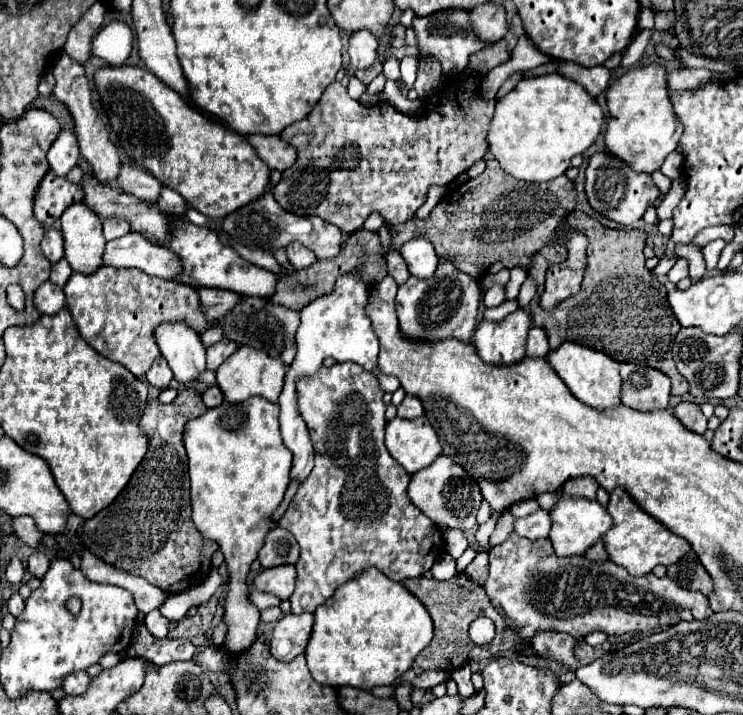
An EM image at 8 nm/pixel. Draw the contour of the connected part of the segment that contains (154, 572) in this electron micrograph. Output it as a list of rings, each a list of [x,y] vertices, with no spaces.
[[[186,387],[178,393],[178,397],[164,405],[158,399],[150,399],[146,403],[146,411],[140,419],[140,427],[148,435],[148,453],[144,455],[142,463],[138,465],[136,473],[128,481],[126,489],[116,497],[116,501],[102,509],[96,517],[88,519],[84,523],[80,541],[82,545],[92,551],[98,559],[114,565],[116,569],[128,571],[132,575],[144,577],[148,583],[160,587],[166,593],[182,593],[196,585],[200,585],[208,573],[210,573],[210,559],[218,545],[214,541],[204,539],[196,525],[190,519],[190,481],[188,481],[188,459],[186,449],[182,443],[184,425],[206,411],[206,405],[202,403],[200,393],[194,387]]]

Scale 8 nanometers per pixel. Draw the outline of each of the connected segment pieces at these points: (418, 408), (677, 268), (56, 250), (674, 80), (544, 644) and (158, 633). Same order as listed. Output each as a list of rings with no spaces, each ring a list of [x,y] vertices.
[[[406,395],[406,399],[398,405],[398,417],[404,417],[404,419],[416,419],[424,413],[422,409],[422,403],[418,397],[412,397],[412,395]]]
[[[678,259],[676,265],[670,269],[668,277],[670,277],[672,283],[678,283],[678,281],[684,279],[684,277],[688,277],[688,261],[686,261],[686,259]]]
[[[50,227],[42,241],[42,251],[50,263],[58,263],[64,257],[64,239],[56,227]]]
[[[672,69],[668,71],[668,89],[672,91],[684,91],[684,89],[696,89],[710,81],[712,73],[708,69]]]
[[[536,633],[536,637],[532,639],[532,649],[536,651],[538,657],[556,661],[556,663],[564,663],[572,668],[576,668],[578,660],[574,657],[573,648],[576,645],[574,637],[566,635],[566,633]]]
[[[158,611],[148,613],[146,619],[144,619],[144,625],[146,625],[148,633],[154,635],[154,637],[158,637],[158,639],[162,639],[162,637],[168,635],[168,623],[170,621],[166,617],[162,617]]]

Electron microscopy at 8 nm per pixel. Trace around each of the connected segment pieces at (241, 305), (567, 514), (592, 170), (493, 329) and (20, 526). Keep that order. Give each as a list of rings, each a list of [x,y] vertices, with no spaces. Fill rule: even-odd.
[[[240,297],[238,305],[224,317],[220,317],[220,325],[224,331],[224,337],[234,341],[236,345],[250,345],[256,349],[274,349],[276,355],[290,365],[296,355],[296,329],[300,325],[300,313],[294,309],[286,309],[284,305],[272,303],[272,299],[262,299],[262,297]]]
[[[558,489],[556,495],[558,495],[558,501],[550,509],[550,519],[552,519],[550,541],[552,541],[552,547],[560,557],[584,555],[584,551],[592,543],[596,543],[606,533],[606,529],[612,527],[612,517],[596,499],[586,501],[584,497],[570,497],[570,495],[562,493],[562,489]]]
[[[600,151],[590,157],[588,169],[586,169],[586,195],[592,209],[598,211],[600,215],[620,225],[632,225],[634,221],[642,219],[642,215],[652,203],[656,203],[656,199],[660,197],[660,191],[652,183],[650,175],[636,173],[620,159],[608,155],[606,151]]]
[[[516,309],[498,323],[482,319],[472,341],[482,361],[492,365],[512,365],[524,357],[530,325],[532,321],[528,311]]]
[[[16,517],[12,519],[12,529],[16,531],[16,535],[20,537],[20,541],[32,549],[38,549],[42,545],[44,535],[38,531],[38,527],[34,525],[34,521],[30,517]]]

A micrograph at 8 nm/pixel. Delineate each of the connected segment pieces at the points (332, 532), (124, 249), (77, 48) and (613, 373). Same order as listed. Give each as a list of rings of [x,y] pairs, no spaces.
[[[334,363],[316,375],[300,377],[296,381],[296,393],[298,413],[306,421],[310,441],[314,445],[314,469],[300,485],[284,517],[278,521],[278,525],[288,529],[300,545],[296,589],[290,595],[292,613],[314,613],[316,607],[322,605],[342,583],[350,581],[350,577],[356,577],[368,567],[380,569],[396,583],[430,571],[444,555],[444,535],[420,509],[414,507],[406,493],[410,475],[392,459],[384,445],[386,407],[382,401],[384,391],[380,389],[376,375],[356,363]]]
[[[128,233],[120,239],[108,241],[104,251],[104,265],[136,267],[162,279],[172,279],[182,271],[182,263],[172,251],[152,245],[138,233]]]
[[[94,3],[84,15],[82,19],[72,27],[68,41],[64,43],[64,51],[78,63],[86,63],[90,59],[90,43],[94,39],[94,35],[98,33],[98,29],[104,23],[104,15],[106,15],[106,7],[102,3]]]
[[[564,341],[558,349],[552,349],[546,359],[556,369],[556,375],[572,391],[572,395],[576,399],[580,399],[582,403],[586,403],[590,407],[596,407],[596,409],[610,409],[610,407],[622,403],[620,401],[622,379],[618,375],[620,363],[616,363],[608,355],[598,353],[594,349],[588,349],[588,347],[582,347],[582,345],[574,345],[574,343]]]

